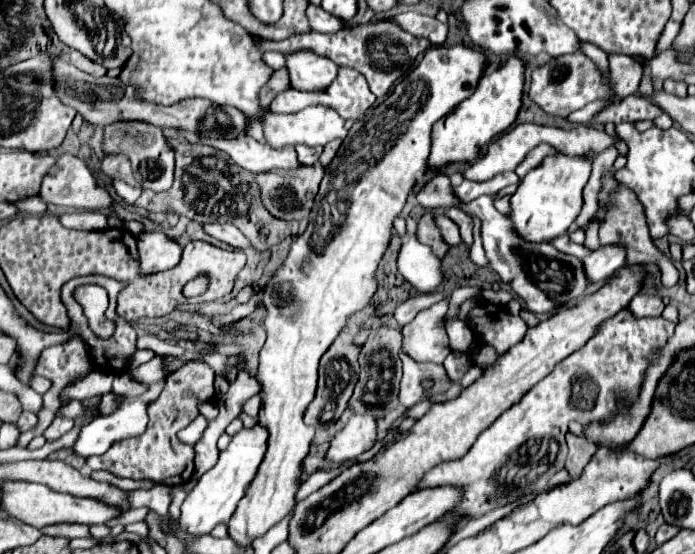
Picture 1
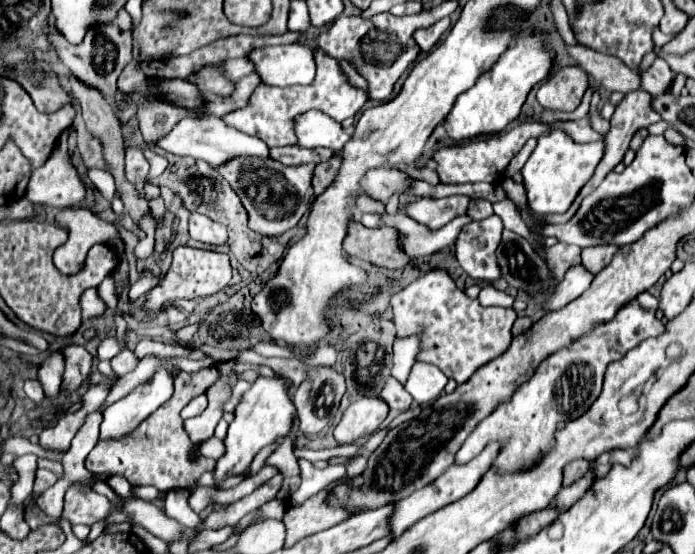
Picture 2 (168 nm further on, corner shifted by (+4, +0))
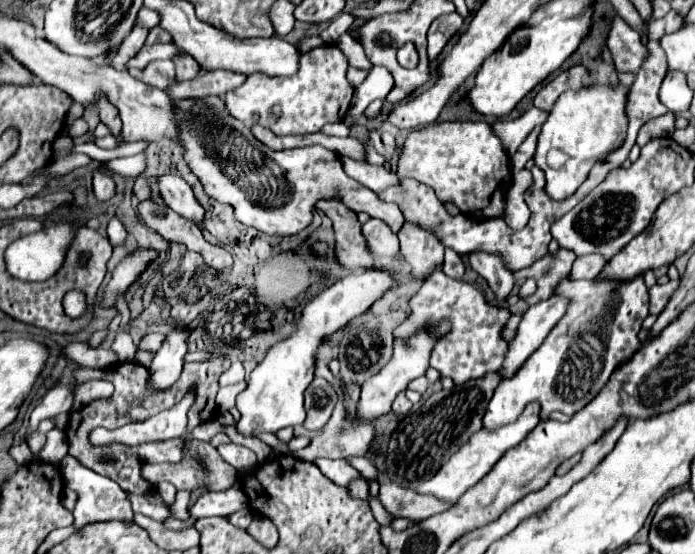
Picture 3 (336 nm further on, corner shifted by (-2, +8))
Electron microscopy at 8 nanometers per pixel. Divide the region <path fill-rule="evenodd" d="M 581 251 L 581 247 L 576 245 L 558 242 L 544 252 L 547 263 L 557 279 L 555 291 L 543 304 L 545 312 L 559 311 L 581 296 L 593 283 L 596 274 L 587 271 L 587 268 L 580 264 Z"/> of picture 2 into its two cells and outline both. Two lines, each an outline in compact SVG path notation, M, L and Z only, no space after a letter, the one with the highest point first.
M558 242L551 248L546 249L544 256L547 263L550 264L551 271L554 272L557 281L561 281L565 277L565 273L569 268L580 264L581 251L581 247L564 244L564 242Z
M581 264L572 266L565 273L565 277L557 281L555 291L546 298L543 304L543 310L545 312L559 311L560 308L581 296L591 286L595 276L596 274L587 271L587 268Z

